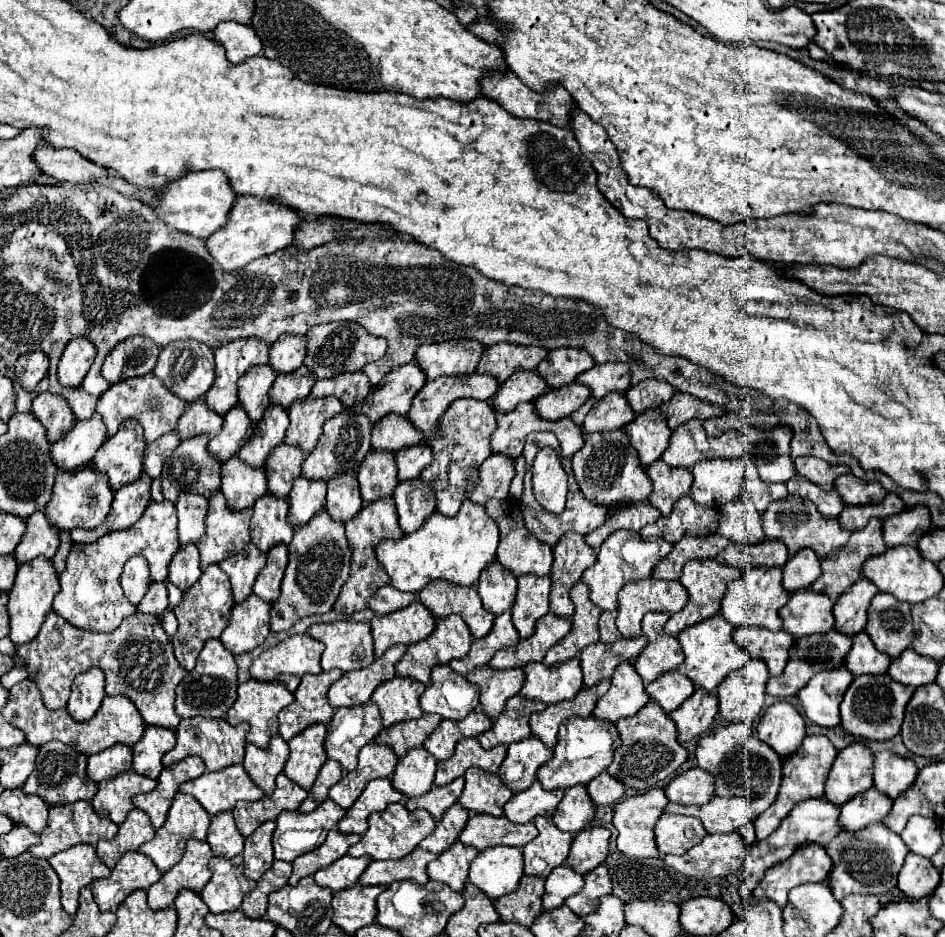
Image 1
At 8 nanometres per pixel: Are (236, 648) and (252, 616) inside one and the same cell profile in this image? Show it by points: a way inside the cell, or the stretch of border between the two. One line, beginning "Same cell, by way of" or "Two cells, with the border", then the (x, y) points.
Same cell, by way of (248, 633)

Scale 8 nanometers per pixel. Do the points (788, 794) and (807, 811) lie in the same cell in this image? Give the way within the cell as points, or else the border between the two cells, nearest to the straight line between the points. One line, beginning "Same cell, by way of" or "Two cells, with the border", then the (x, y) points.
Two cells, with the border (756, 840), (762, 841), (767, 839), (773, 831), (776, 831), (779, 825), (790, 815), (790, 812), (797, 803), (814, 798), (824, 798)

